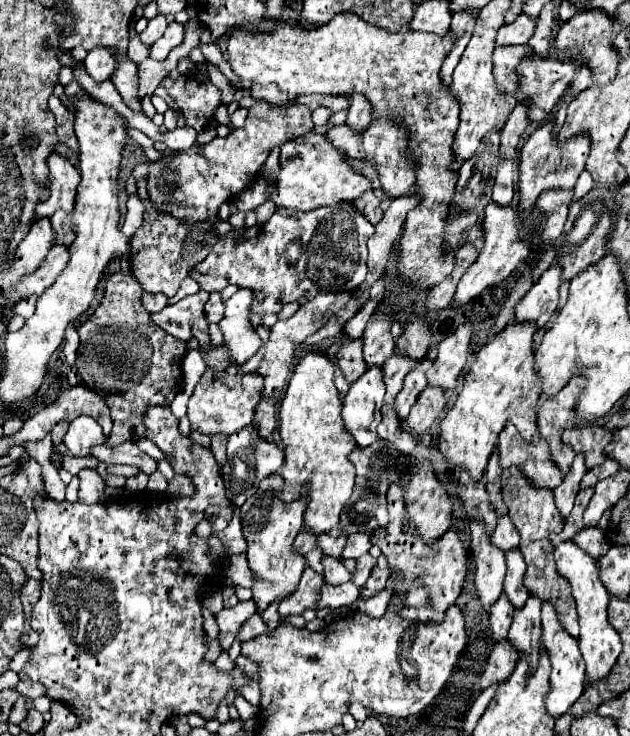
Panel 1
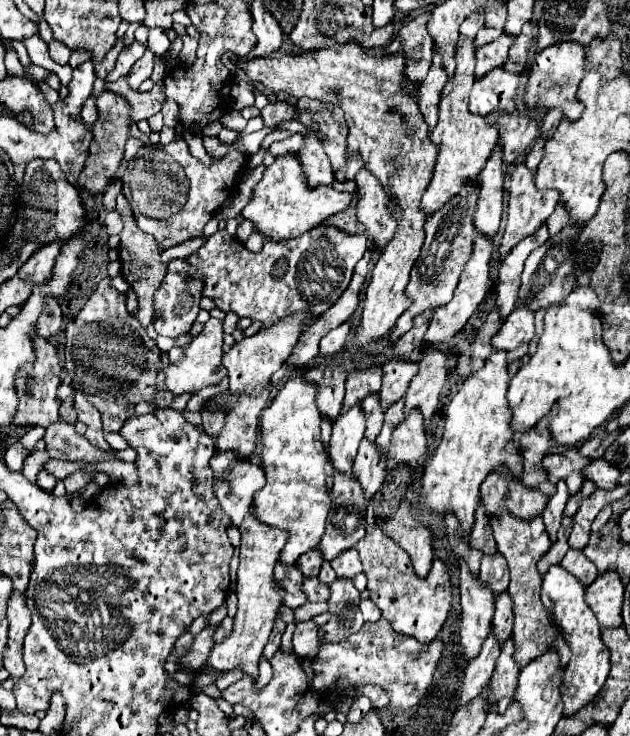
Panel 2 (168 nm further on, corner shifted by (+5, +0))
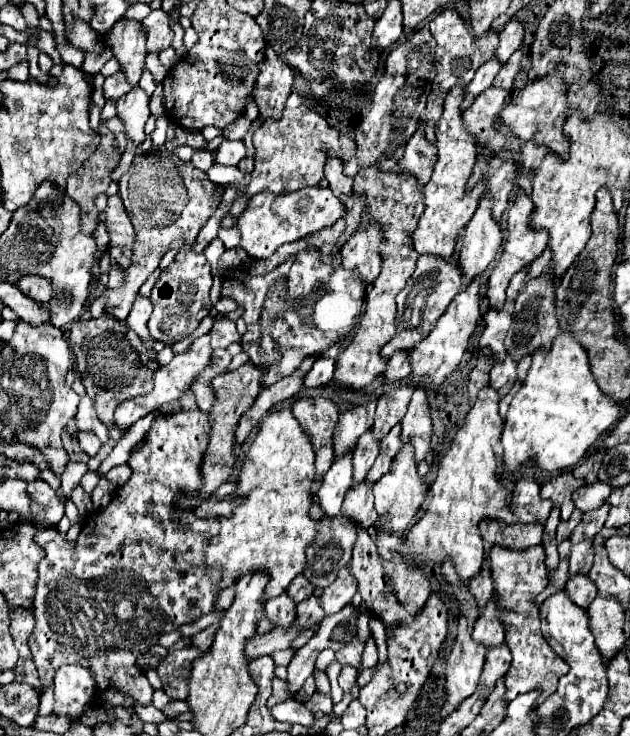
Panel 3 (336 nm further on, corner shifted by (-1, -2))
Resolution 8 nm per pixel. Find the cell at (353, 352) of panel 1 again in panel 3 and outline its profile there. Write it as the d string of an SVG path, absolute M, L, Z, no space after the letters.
M300 397L294 401L294 415L312 431L316 447L316 473L324 475L334 459L334 429L338 423L338 403L328 397Z

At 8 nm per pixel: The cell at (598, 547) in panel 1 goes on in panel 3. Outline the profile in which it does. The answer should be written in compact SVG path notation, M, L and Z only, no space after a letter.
M584 573L570 575L566 589L568 589L568 595L572 597L572 601L578 603L580 607L588 607L588 603L592 603L592 599L598 595L596 583L592 583L590 577Z

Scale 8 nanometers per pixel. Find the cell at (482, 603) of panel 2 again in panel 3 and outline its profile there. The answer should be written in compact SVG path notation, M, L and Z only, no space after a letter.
M460 615L456 643L446 661L446 703L442 707L442 717L446 717L448 711L456 709L458 703L464 701L464 697L476 691L484 659L486 647L472 639L468 621L464 615Z

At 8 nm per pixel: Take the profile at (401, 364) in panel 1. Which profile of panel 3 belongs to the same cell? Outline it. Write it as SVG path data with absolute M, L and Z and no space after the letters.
M368 429L354 449L354 481L362 481L364 475L368 475L372 463L376 461L380 449L380 441L374 435L374 429Z

